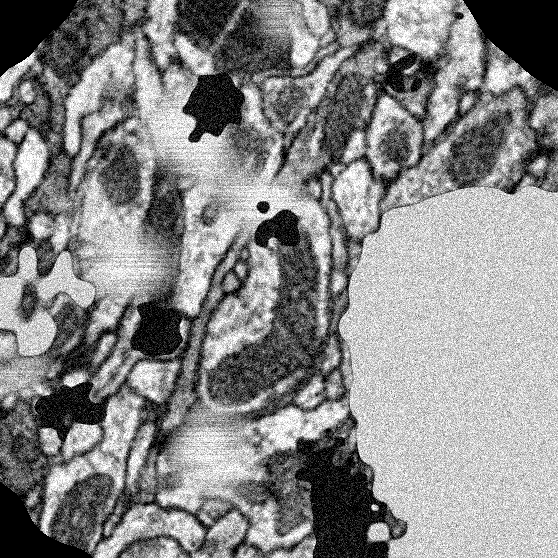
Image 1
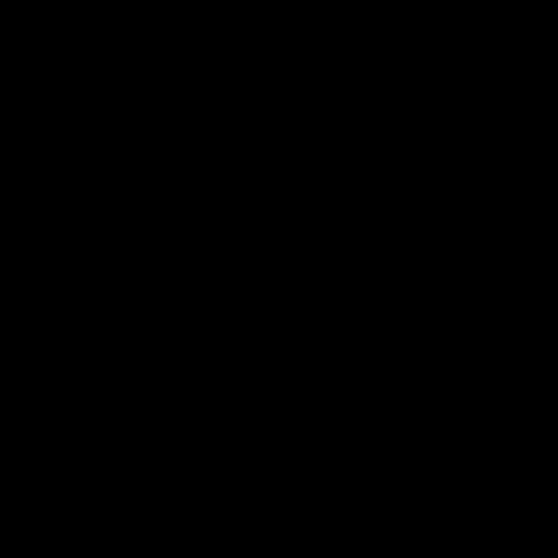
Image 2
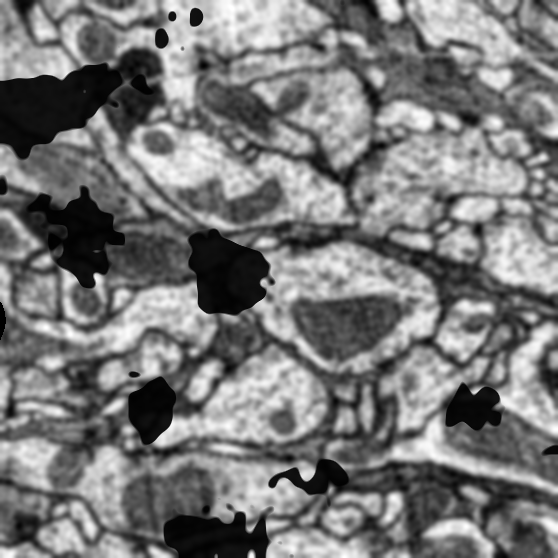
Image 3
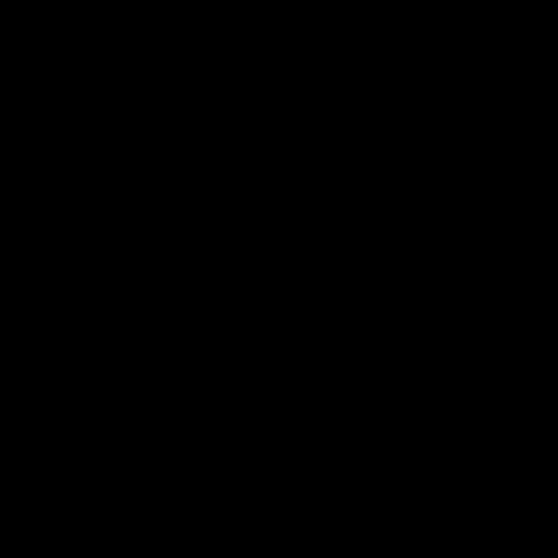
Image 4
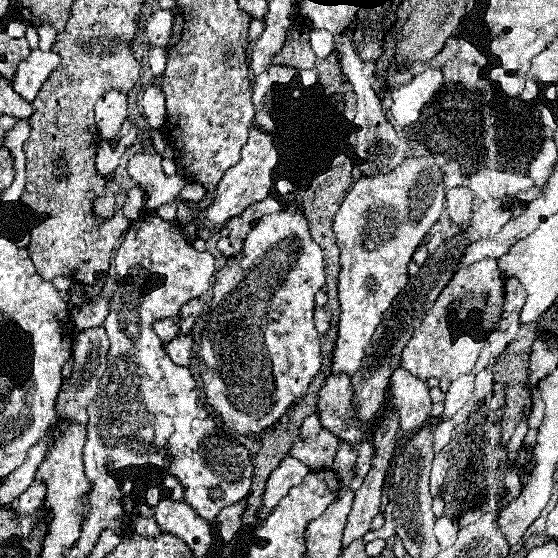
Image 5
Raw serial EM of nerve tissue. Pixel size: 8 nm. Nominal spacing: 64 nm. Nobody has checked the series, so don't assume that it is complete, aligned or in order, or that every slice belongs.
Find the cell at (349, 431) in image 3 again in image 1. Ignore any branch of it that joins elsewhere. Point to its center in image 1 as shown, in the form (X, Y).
(333, 381)

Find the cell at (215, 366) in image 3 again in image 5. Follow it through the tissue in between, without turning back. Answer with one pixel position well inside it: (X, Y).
(147, 170)

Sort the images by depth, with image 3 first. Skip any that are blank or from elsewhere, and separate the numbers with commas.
3, 5, 1

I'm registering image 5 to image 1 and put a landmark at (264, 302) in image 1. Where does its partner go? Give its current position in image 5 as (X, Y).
(283, 315)

